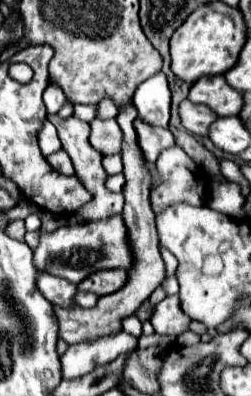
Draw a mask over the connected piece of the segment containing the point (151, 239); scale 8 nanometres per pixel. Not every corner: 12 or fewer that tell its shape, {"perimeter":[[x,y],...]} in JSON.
{"perimeter":[[132,102],[122,104],[124,222],[134,258],[124,288],[94,308],[54,306],[66,344],[122,330],[164,280],[152,176]]}

